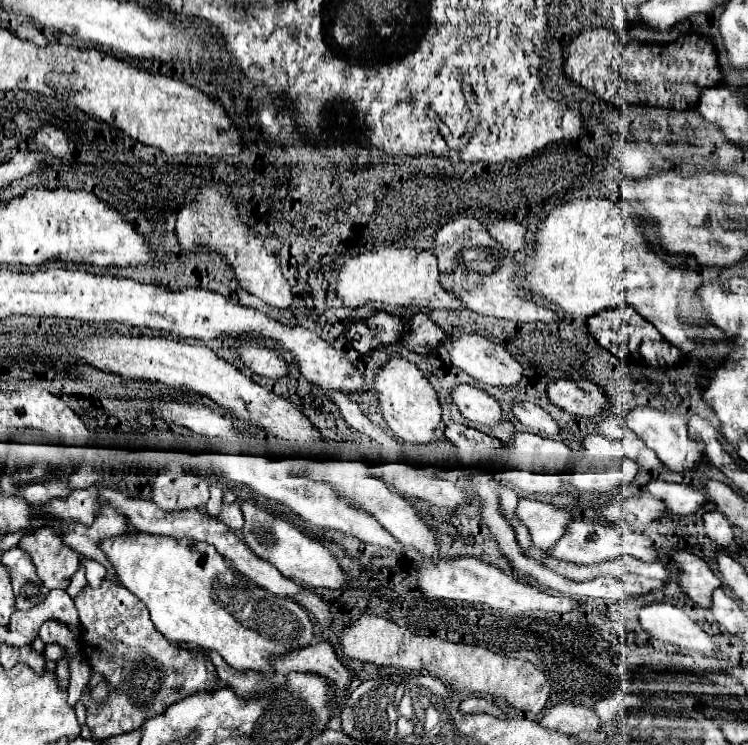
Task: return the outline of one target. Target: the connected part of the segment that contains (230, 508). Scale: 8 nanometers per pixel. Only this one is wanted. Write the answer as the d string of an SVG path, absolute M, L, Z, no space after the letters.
M237 502L235 504L223 504L217 520L223 522L225 526L229 526L231 532L239 532L243 528L243 514L241 514L241 508Z

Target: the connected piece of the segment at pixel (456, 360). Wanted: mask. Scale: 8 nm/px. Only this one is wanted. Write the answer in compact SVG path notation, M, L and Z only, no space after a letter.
M463 334L457 340L451 340L447 344L449 354L451 354L451 362L453 366L461 368L465 374L469 374L471 378L475 378L481 384L489 384L489 386L497 386L497 388L509 388L521 382L523 368L521 364L517 364L517 360L513 360L507 350L499 344L493 344L491 340L477 336L477 334Z

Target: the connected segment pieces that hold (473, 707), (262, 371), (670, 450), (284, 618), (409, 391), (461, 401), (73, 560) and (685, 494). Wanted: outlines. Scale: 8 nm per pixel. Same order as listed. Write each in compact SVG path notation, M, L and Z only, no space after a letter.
M465 698L461 704L459 704L459 710L463 714L491 714L491 716L497 716L497 718L503 718L501 714L501 708L491 702L491 700L485 700L485 698Z
M237 340L235 342L235 352L243 360L243 364L257 376L279 380L279 378L289 374L289 364L273 348L261 346L257 342L241 342L241 340Z
M639 406L633 410L625 412L627 416L627 426L675 472L687 472L687 470L697 470L701 466L701 462L705 462L705 448L701 444L701 440L691 438L687 432L687 410L685 408L677 408L677 410L655 410L649 406Z
M133 532L103 540L99 548L105 552L121 586L133 592L149 608L155 628L173 644L193 644L203 650L215 650L235 670L271 672L271 654L281 656L285 652L307 646L313 640L313 624L303 606L299 606L291 598L273 596L259 586L247 586L253 582L233 574L223 556L219 556L219 552L215 552L215 548L211 548L209 544Z
M393 356L387 362L387 366L377 372L373 386L377 388L377 398L383 410L383 418L397 438L421 446L429 446L439 440L437 430L445 428L445 424L441 422L443 410L439 404L439 396L425 378L425 374L413 362Z
M461 384L453 390L451 396L453 396L453 402L457 404L457 408L461 410L461 414L471 422L477 422L481 426L493 426L493 424L509 420L503 414L499 402L475 386Z
M47 526L31 536L25 536L19 542L19 548L31 556L37 576L49 590L67 588L71 576L79 568L79 554L71 552L71 548L65 548L63 540L59 540L59 534Z
M677 486L677 490L679 490L677 496L663 498L667 508L677 516L695 514L697 510L701 510L709 502L709 498L703 490L695 490L689 486Z

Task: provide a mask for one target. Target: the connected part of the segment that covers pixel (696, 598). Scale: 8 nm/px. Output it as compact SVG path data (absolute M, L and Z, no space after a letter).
M691 554L691 574L681 574L679 576L681 590L701 608L711 608L711 596L715 588L721 588L721 580L711 572L709 564Z

